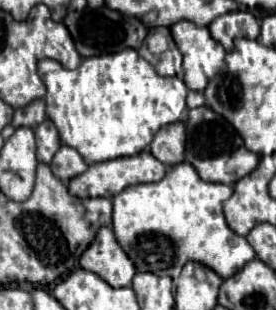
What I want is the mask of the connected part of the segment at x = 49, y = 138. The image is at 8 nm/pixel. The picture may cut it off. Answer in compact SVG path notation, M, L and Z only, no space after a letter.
M45 119L41 125L35 127L35 137L37 137L37 159L41 163L49 165L51 159L53 159L53 155L61 147L57 127L49 119Z

